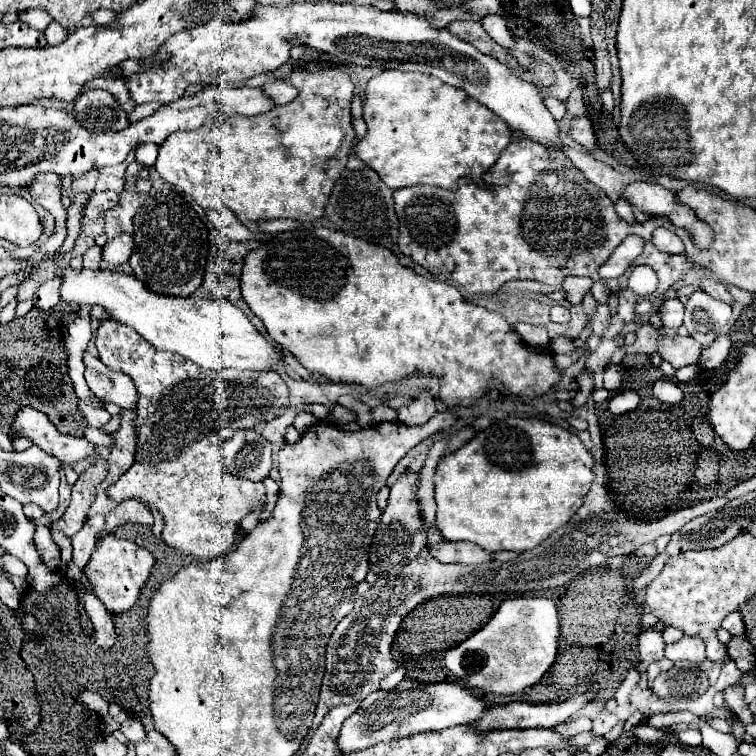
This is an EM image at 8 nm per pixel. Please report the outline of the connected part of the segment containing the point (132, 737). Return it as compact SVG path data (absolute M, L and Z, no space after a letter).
M128 717L128 719L122 723L120 731L126 735L128 741L134 741L134 743L146 739L146 731L144 731L140 719L134 719L134 717Z

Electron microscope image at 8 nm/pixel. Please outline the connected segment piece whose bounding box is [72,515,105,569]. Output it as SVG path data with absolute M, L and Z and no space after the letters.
M103 515L87 517L82 529L72 538L72 559L79 568L83 569L88 563L96 546L95 535L102 530L104 524Z

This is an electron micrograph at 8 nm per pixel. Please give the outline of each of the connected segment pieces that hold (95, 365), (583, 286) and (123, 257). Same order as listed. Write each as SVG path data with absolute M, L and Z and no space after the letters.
M84 353L84 365L86 365L84 371L86 383L96 397L116 403L118 407L124 409L132 409L136 405L138 397L132 379L108 369L100 359L90 357L88 353Z
M566 277L562 283L564 299L574 307L584 299L584 295L590 291L590 287L592 287L592 281L588 277Z
M132 233L128 235L118 235L114 237L110 243L104 245L104 251L102 251L102 257L106 257L108 265L110 267L120 267L122 263L126 263L130 259L130 253L132 253Z

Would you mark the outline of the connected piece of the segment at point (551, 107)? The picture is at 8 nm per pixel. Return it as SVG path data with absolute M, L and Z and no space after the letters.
M550 97L550 99L544 99L544 105L546 105L546 107L548 107L548 111L554 115L554 119L556 119L556 121L562 121L562 119L564 119L564 115L566 115L566 107L564 107L564 103L562 103L562 101L558 101L558 99Z

